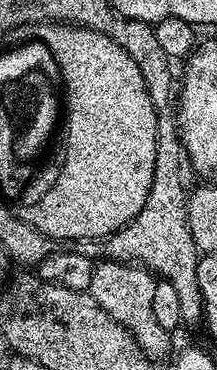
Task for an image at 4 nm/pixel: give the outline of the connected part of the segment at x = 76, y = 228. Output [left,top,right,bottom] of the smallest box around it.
[20,21,156,243]

